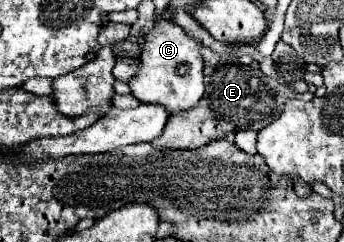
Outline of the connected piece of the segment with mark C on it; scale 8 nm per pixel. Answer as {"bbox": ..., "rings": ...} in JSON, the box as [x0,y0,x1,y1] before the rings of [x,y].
{"bbox":[130,20,204,114],"rings":[[[168,20],[156,22],[144,38],[138,74],[130,80],[132,96],[142,104],[162,104],[170,114],[194,108],[204,94],[204,64],[200,58],[200,48],[202,44],[190,38],[178,24]]]}

